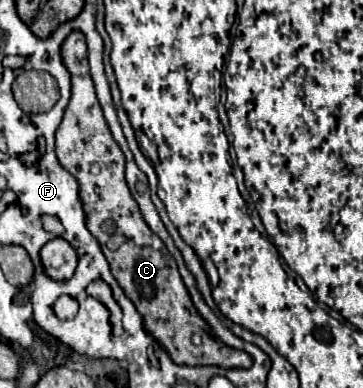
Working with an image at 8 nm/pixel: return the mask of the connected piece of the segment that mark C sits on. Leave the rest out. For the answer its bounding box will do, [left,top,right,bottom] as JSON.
[56,31,252,369]

